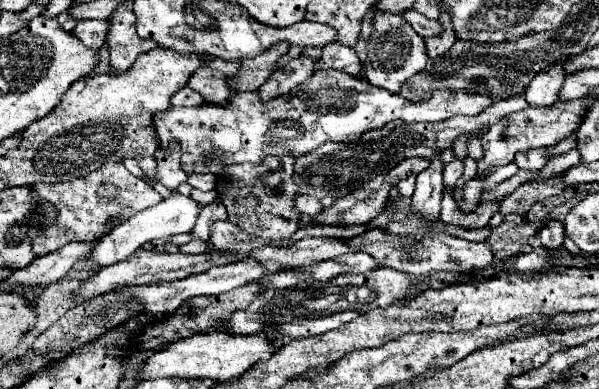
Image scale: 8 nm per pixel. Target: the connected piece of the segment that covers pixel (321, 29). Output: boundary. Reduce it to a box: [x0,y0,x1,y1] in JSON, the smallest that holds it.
[253,21,337,51]

